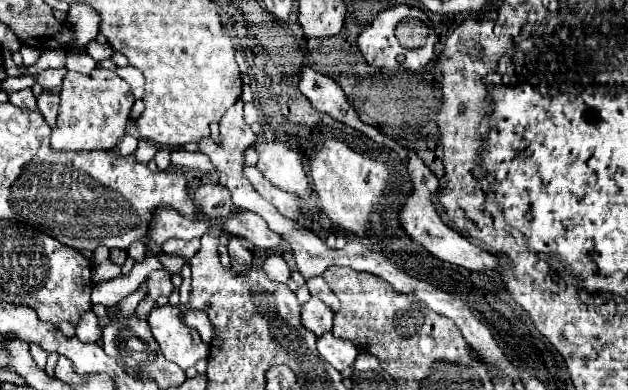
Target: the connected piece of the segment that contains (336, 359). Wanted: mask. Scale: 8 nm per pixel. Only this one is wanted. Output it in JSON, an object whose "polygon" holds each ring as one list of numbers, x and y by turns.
{"polygon":[[332,331,322,335,316,341,316,345,318,345,318,353,338,371,344,371,346,367,350,367,358,355,358,349,354,347,354,343,334,337]]}

